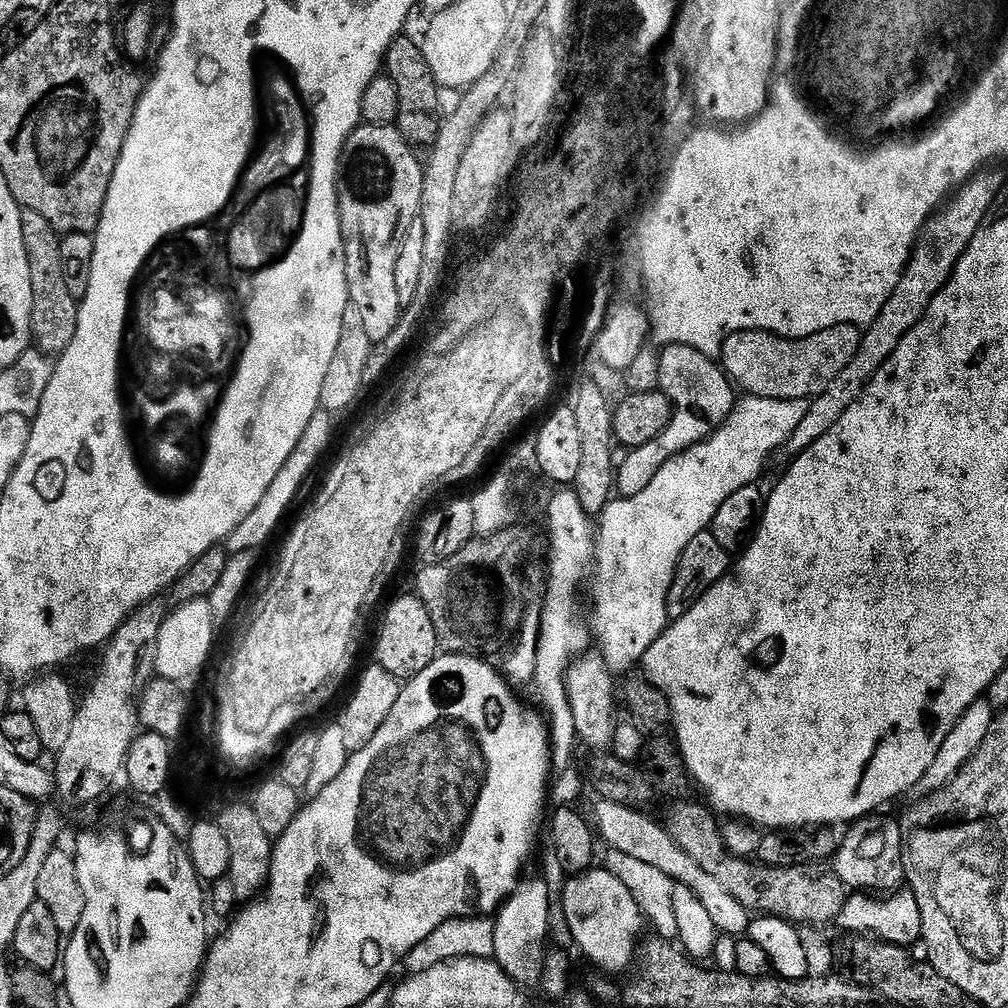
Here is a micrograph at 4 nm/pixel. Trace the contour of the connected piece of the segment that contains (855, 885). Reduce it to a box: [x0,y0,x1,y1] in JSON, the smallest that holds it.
[834,814,905,894]

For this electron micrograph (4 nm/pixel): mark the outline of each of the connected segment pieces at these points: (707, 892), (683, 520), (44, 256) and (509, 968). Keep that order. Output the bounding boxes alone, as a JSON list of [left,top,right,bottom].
[[590,799,749,938],[594,395,809,676],[21,210,80,354],[494,879,550,990]]

